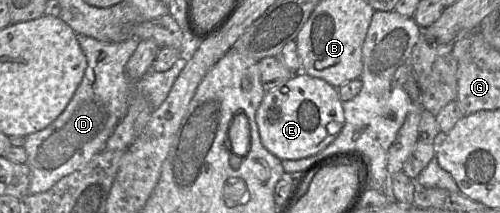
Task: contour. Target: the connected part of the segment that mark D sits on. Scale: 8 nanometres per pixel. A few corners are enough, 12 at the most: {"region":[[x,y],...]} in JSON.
{"region":[[76,34],[87,58],[65,110],[27,135],[29,194],[83,168],[134,96],[157,110],[185,68],[125,66],[140,39]]}

